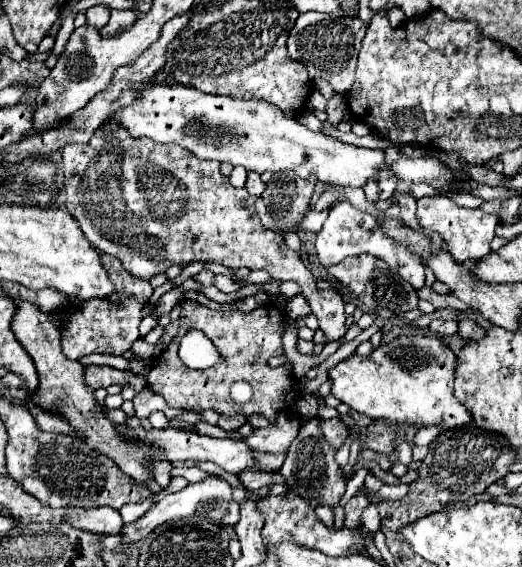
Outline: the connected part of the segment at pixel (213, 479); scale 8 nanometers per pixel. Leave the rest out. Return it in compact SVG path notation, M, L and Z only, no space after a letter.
M212 474L202 482L192 482L186 488L182 488L180 492L168 494L154 508L150 508L140 520L136 520L132 524L124 524L122 534L128 536L132 542L138 542L138 540L146 538L146 534L150 534L150 530L154 530L156 526L160 526L168 520L180 520L180 518L186 518L186 516L204 516L212 522L220 522L228 514L230 502L232 502L232 486L222 476Z

